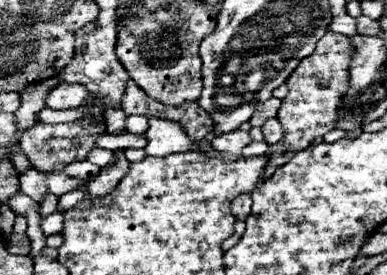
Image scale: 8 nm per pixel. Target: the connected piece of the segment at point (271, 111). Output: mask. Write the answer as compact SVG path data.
M275 97L269 99L269 101L265 101L265 103L261 103L261 105L255 109L253 117L251 117L251 125L253 125L253 127L261 127L267 119L271 119L271 117L277 115L279 105L281 105L281 101L275 99Z

